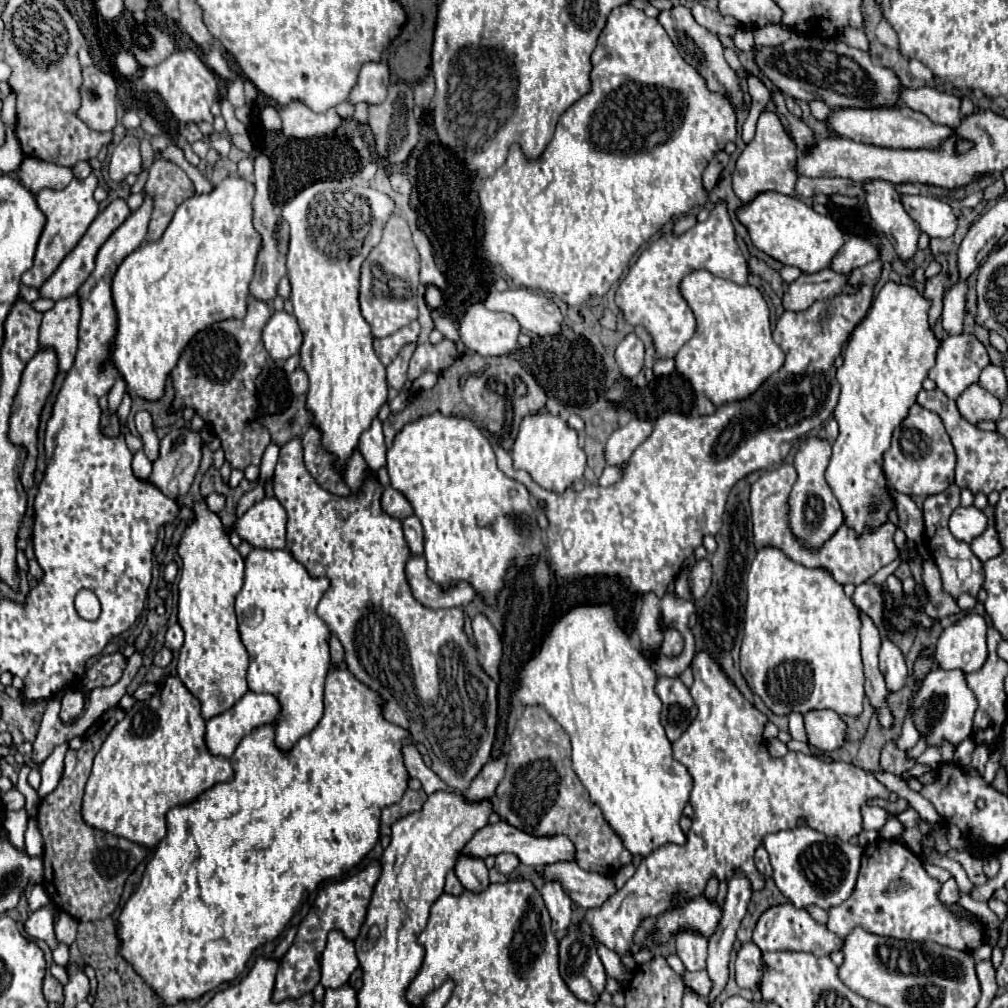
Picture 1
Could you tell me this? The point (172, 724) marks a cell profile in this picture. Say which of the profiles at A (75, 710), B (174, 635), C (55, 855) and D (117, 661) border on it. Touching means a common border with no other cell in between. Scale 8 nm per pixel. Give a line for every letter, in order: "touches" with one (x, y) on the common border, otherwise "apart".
A: apart
B: apart
C: touches (84, 793)
D: apart

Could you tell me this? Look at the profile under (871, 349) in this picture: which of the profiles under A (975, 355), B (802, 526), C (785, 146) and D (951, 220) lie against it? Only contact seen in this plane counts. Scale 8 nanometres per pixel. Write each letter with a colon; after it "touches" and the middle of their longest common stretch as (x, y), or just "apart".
A: touches (935, 359)
B: touches (830, 487)
C: apart
D: apart

